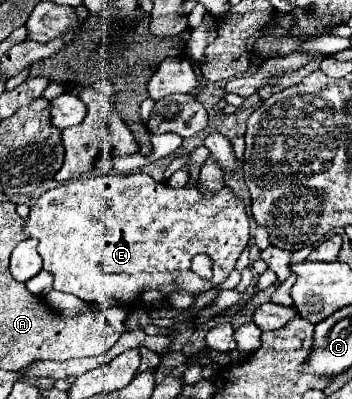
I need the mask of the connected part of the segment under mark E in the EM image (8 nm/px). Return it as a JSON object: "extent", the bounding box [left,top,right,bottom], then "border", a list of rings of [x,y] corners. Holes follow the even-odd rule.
{"extent":[24,174,248,310],"border":[[[120,174],[70,180],[54,190],[44,192],[30,208],[24,232],[36,238],[38,254],[44,260],[44,270],[54,276],[54,290],[78,296],[88,304],[110,304],[126,310],[150,308],[168,300],[172,292],[186,290],[200,294],[228,278],[236,260],[248,246],[248,216],[244,202],[224,186],[214,198],[204,198],[200,186],[170,188],[154,182],[146,174]],[[196,254],[206,254],[212,260],[212,278],[204,280],[192,272],[190,264]]]}

